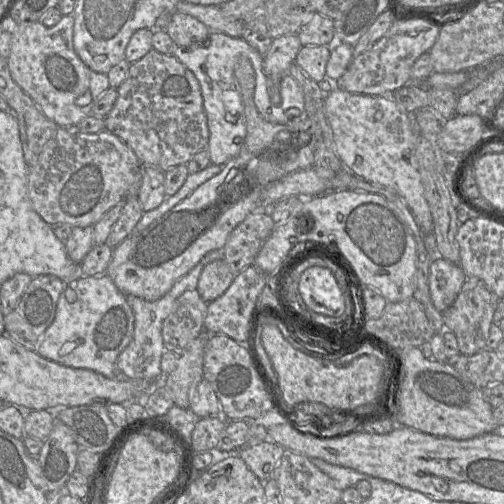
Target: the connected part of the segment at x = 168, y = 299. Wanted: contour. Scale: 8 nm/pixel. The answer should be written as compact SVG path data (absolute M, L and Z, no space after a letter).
M217 249L207 253L201 261L186 275L180 278L163 297L155 301L147 301L134 295L126 295L127 302L135 316L134 335L130 344L118 356L116 365L129 381L162 381L164 378L161 370L161 358L168 350L164 346L162 325L164 320L173 310L177 299L187 290L197 288L200 274L204 267L215 261L224 259L224 249Z

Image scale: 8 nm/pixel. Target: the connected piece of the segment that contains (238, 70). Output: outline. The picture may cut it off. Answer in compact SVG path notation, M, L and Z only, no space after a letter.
M210 32L201 45L176 45L173 55L192 71L199 82L209 128L207 150L212 164L223 166L235 158L242 149L247 134L244 108L240 98L242 91L247 97L247 104L250 105L250 101L254 101L260 115L269 122L288 124L305 113L303 91L290 74L286 74L280 83L280 105L276 106L271 102L267 77L263 70L263 56L242 37Z

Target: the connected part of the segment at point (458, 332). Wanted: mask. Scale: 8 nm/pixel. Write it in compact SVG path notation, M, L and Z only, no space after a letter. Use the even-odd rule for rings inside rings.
M468 276L455 301L442 312L445 330L451 330L458 342L461 355L473 355L486 349L493 315L499 298L477 277Z

